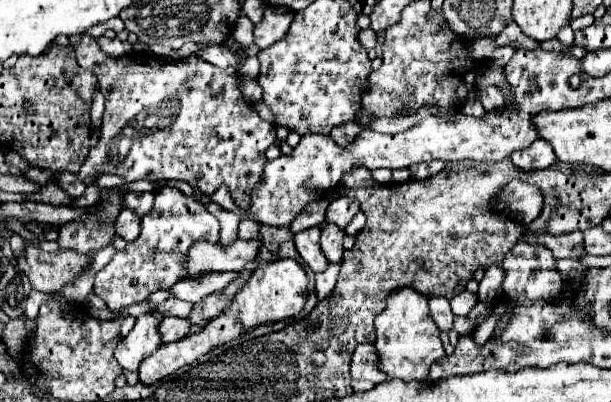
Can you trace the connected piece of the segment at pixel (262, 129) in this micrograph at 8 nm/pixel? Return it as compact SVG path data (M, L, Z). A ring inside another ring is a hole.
M73 34L69 40L79 66L99 78L99 88L105 96L101 134L77 174L31 166L23 172L25 178L37 182L41 188L55 182L69 198L83 196L85 186L93 184L95 176L103 172L117 174L125 182L143 178L153 182L161 178L183 180L207 196L225 184L235 204L241 210L249 210L249 194L261 180L267 162L265 150L275 140L275 126L263 122L245 102L239 92L235 68L219 70L197 58L179 62L161 62L145 58L145 54L111 58L101 52L97 40L87 34ZM171 104L179 104L179 110ZM167 114L171 114L173 120L163 124L163 116Z

